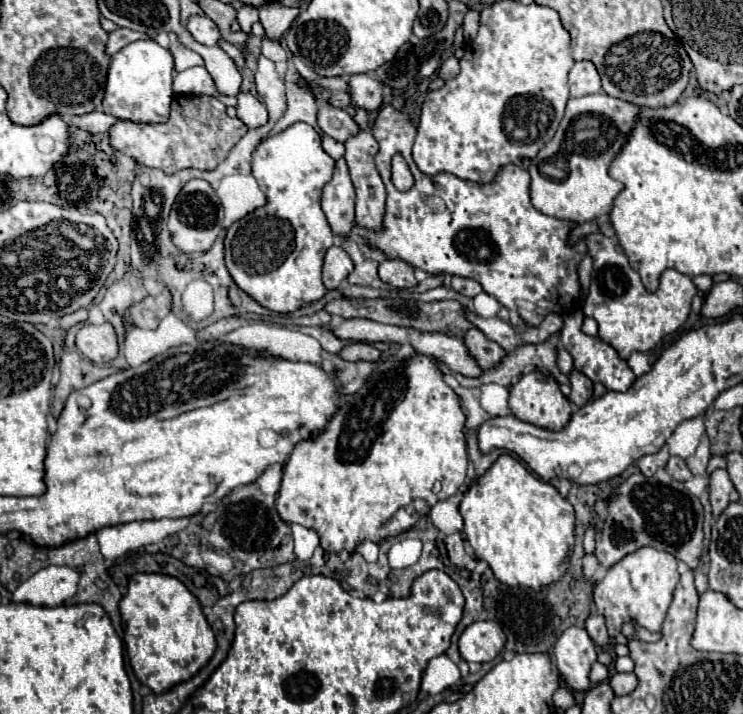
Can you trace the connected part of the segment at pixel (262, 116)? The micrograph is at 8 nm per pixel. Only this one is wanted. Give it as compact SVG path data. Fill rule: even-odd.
M239 93L239 105L237 105L237 117L249 127L249 129L257 129L267 125L267 109L265 105L249 95L249 93Z

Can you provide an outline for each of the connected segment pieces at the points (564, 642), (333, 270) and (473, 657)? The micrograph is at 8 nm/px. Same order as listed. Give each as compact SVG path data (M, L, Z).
M569 627L555 643L555 665L567 687L575 691L589 689L589 669L597 661L597 649L589 633L581 627Z
M333 245L327 249L325 253L325 261L323 261L323 283L327 289L337 289L339 281L345 279L353 269L353 261L349 259L349 255Z
M475 621L459 637L459 653L465 661L493 661L503 645L503 629L495 621Z

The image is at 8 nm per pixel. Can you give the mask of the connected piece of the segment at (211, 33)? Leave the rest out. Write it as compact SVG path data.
M197 15L189 17L187 29L195 37L195 41L199 41L201 45L215 45L221 39L221 33L219 33L217 25L205 15L203 17L197 17Z

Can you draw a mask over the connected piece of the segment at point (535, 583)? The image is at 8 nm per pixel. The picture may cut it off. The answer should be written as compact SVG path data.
M501 455L471 483L461 497L459 513L475 557L487 561L493 575L505 585L541 589L563 577L567 553L575 543L575 511L549 481L527 473L515 457Z

